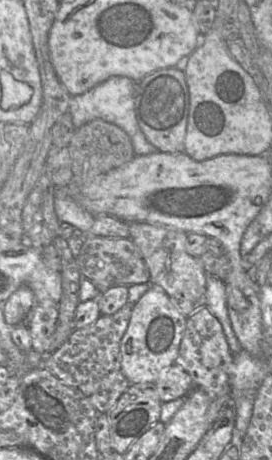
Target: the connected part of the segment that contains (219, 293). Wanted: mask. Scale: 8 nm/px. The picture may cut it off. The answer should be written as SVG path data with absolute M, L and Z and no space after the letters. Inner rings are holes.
M207 273L206 276L206 307L221 323L231 352L239 353L242 346L229 318L225 283L212 273Z

